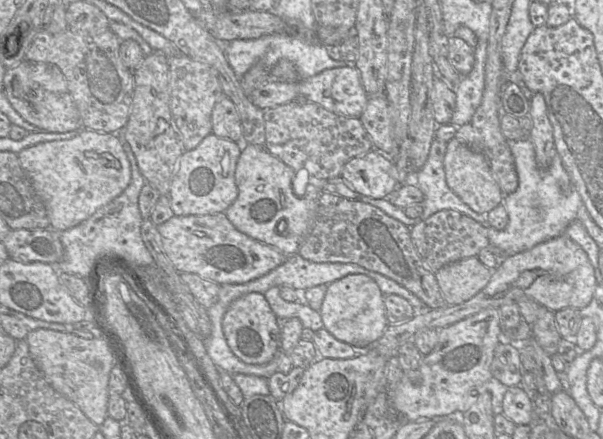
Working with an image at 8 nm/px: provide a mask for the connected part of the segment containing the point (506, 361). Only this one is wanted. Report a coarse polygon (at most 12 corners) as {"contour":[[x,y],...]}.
{"contour":[[499,342],[490,366],[507,387],[522,379],[519,350]]}

